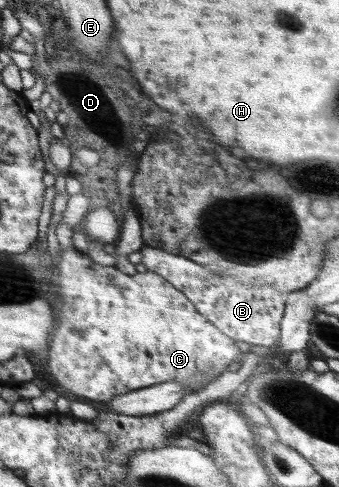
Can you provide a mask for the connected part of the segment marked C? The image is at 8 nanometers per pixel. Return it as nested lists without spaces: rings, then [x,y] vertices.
[[[73,248],[62,249],[60,257],[54,263],[57,275],[57,283],[61,287],[61,307],[56,307],[57,318],[55,319],[54,331],[51,335],[50,349],[47,351],[48,355],[48,371],[53,375],[57,382],[67,390],[67,392],[80,396],[86,400],[95,402],[107,402],[111,399],[118,398],[119,395],[125,395],[135,390],[142,390],[150,385],[157,385],[166,382],[176,382],[186,388],[189,392],[201,390],[207,384],[214,382],[219,378],[227,367],[239,359],[241,350],[237,346],[234,339],[226,333],[221,332],[215,324],[206,318],[198,311],[198,308],[191,303],[188,296],[179,291],[170,281],[164,276],[159,275],[158,272],[147,270],[145,273],[135,272],[133,275],[127,275],[120,268],[115,266],[104,266],[98,261],[91,258],[85,252],[81,252]]]

